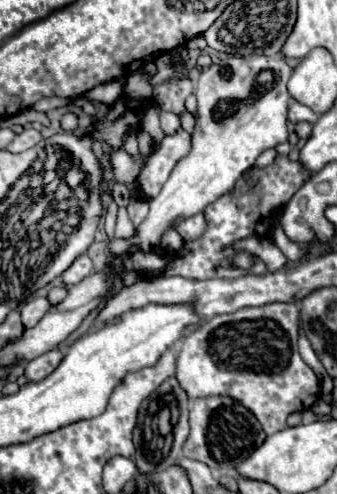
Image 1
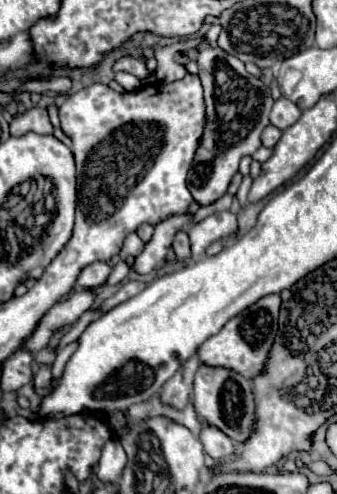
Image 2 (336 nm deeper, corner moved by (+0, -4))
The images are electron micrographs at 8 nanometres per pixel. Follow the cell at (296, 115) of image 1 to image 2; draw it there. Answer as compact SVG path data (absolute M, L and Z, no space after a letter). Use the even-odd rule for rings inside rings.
M281 98L275 102L275 106L271 110L271 124L285 130L291 124L295 124L299 120L299 116L301 116L301 110L291 100Z

